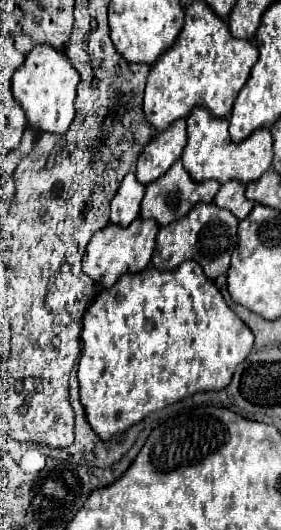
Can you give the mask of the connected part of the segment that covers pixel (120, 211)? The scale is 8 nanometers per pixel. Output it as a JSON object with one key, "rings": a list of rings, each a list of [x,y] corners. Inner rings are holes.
{"rings":[[[131,170],[123,178],[115,198],[111,200],[111,224],[129,226],[139,216],[143,194],[145,194],[145,186],[135,178],[135,172]]]}

